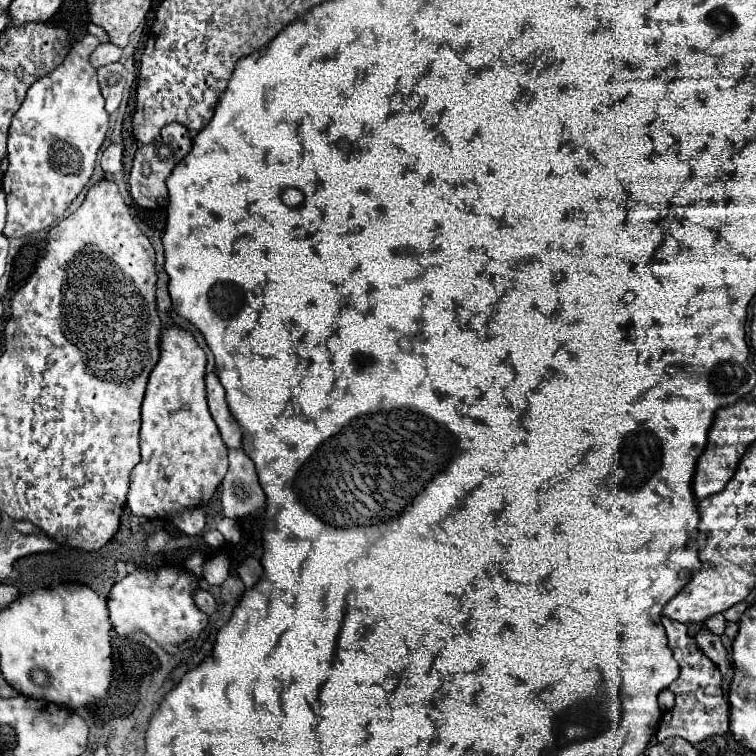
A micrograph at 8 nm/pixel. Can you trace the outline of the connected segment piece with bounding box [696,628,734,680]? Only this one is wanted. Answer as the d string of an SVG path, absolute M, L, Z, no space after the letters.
M702 628L702 630L696 634L696 642L698 642L698 648L702 650L702 654L706 654L706 656L718 666L720 674L722 674L726 680L732 680L734 670L732 670L732 666L730 666L728 660L726 660L726 650L724 650L724 646L722 646L720 636L716 636L716 634L712 634L710 630Z

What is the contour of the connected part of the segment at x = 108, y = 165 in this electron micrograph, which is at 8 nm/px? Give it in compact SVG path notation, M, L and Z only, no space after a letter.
M110 144L104 154L102 154L102 170L104 172L118 172L122 170L122 152L124 146L122 144Z

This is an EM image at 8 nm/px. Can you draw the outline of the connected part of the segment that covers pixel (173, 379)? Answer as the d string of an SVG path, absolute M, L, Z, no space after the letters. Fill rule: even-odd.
M176 326L162 330L160 340L160 360L148 378L142 402L142 460L130 474L128 492L130 512L148 520L168 520L176 512L206 506L228 472L228 448L206 404L204 350Z

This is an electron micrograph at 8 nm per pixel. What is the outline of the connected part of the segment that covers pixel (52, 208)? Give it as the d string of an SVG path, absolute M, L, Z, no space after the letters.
M92 34L78 40L52 74L30 86L22 108L12 120L8 136L10 164L2 176L8 202L4 234L8 238L20 238L52 226L94 172L98 150L108 132L104 96L98 86L96 68L88 62L98 44L100 40Z

